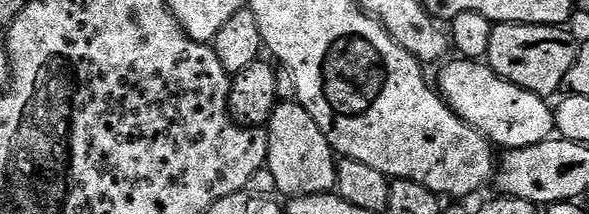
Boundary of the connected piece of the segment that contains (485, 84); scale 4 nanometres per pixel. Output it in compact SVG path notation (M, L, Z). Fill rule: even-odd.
M456 60L444 66L439 92L459 119L478 129L494 146L502 145L505 151L538 145L554 136L555 109L546 98L503 79L484 60Z

